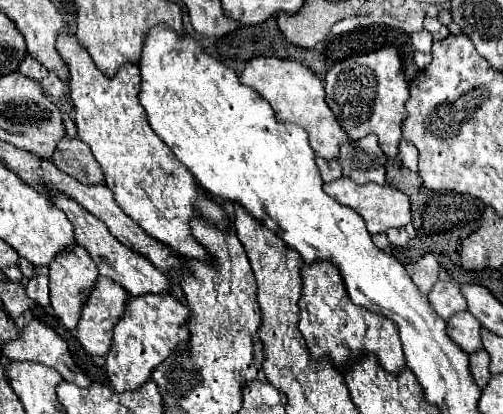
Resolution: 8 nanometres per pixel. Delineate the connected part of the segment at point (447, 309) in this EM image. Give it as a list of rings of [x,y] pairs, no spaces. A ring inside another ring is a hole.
[[[437,281],[435,287],[429,293],[429,301],[433,305],[433,309],[445,319],[449,321],[455,313],[465,311],[467,309],[467,301],[459,289],[457,283],[445,283],[445,281]]]

